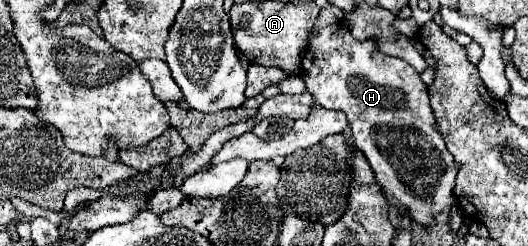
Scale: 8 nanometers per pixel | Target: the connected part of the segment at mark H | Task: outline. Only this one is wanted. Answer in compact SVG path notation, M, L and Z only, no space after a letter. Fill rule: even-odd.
M335 22L327 28L309 32L309 48L301 62L301 78L307 84L307 92L319 106L343 110L347 114L353 130L353 144L371 164L383 192L395 196L403 206L407 206L411 220L425 228L437 212L455 204L453 188L457 176L457 164L451 152L445 148L443 136L435 124L429 92L419 74L405 60L383 54L373 40L355 40L345 26L345 22Z

